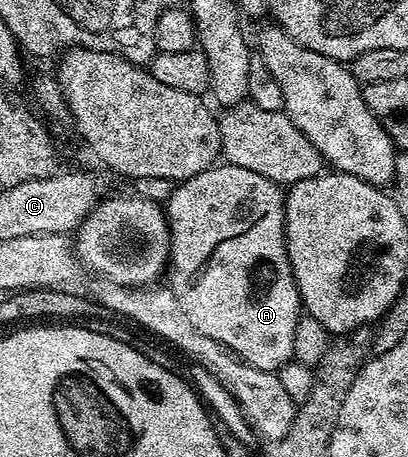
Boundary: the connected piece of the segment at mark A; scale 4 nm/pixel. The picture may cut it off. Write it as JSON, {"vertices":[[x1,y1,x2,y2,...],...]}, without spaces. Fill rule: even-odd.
{"vertices":[[223,161,197,173,197,177,182,180,176,186,175,192,167,198,165,204,167,227,171,230,171,257,169,260,171,283,169,282,169,290,177,297,177,301,181,305,181,313,185,313,185,317,189,317,193,329,205,333,205,337,213,337,213,341,225,345,229,351,245,360,249,365,274,372,278,372,279,368,286,363,292,362,293,333,297,333,297,321,301,318,299,290,295,284,293,269,289,265,287,256,284,198,284,188,278,183,269,181,269,177,261,177,261,173,253,173,253,169,241,169,237,165]]}

